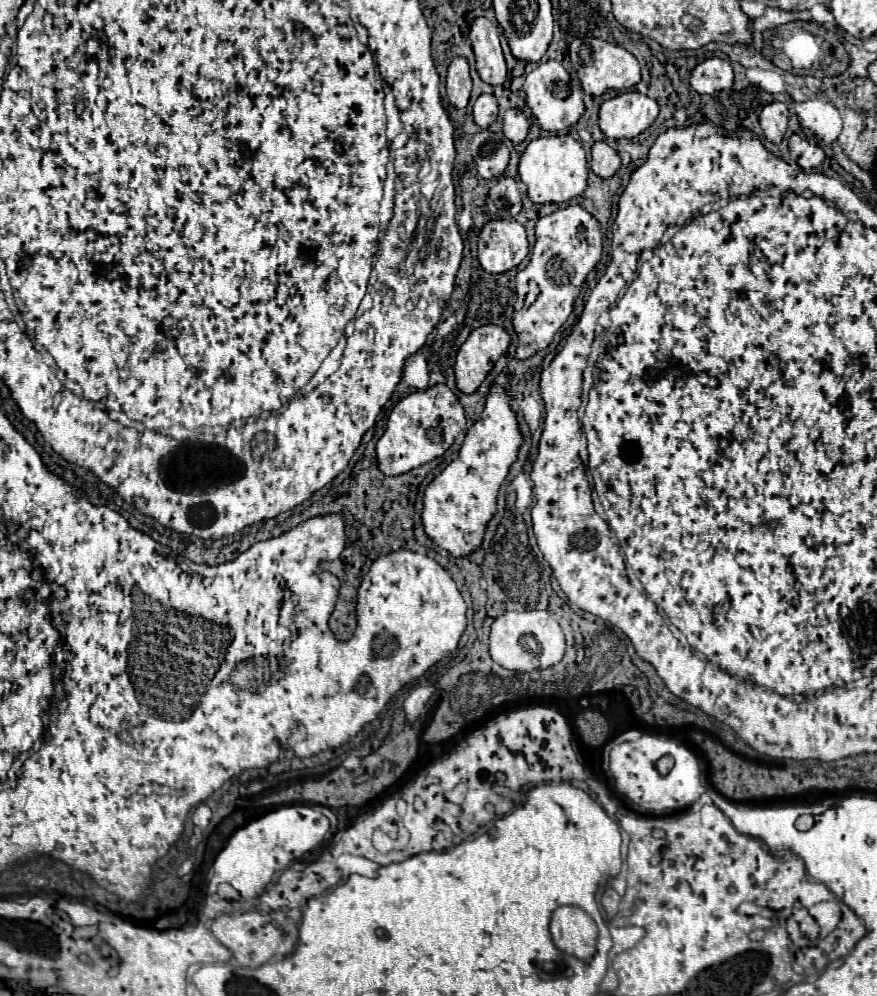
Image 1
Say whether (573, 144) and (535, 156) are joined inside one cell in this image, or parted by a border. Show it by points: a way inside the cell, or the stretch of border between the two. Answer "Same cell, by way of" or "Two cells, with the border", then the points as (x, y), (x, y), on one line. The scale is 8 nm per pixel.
Same cell, by way of (541, 154)

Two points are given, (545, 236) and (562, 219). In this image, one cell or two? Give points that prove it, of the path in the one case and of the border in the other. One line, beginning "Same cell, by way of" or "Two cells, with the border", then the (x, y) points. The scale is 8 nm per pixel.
Same cell, by way of (553, 234)

